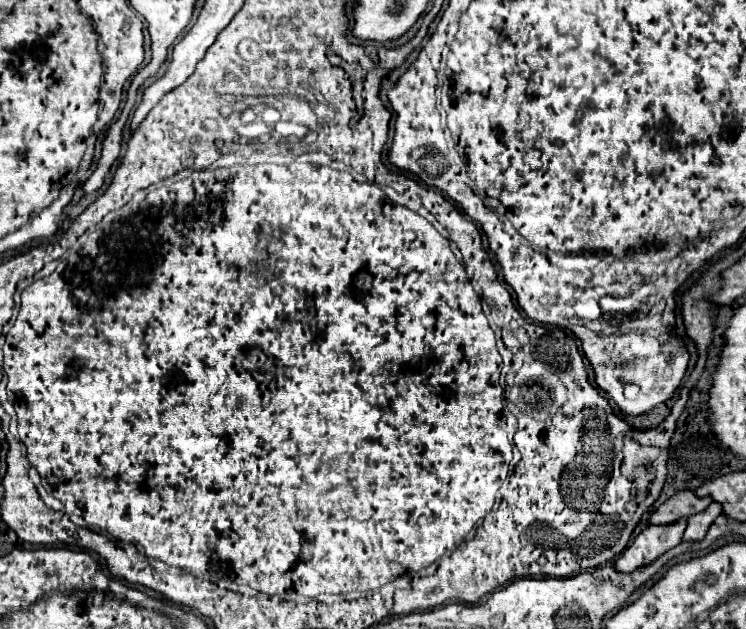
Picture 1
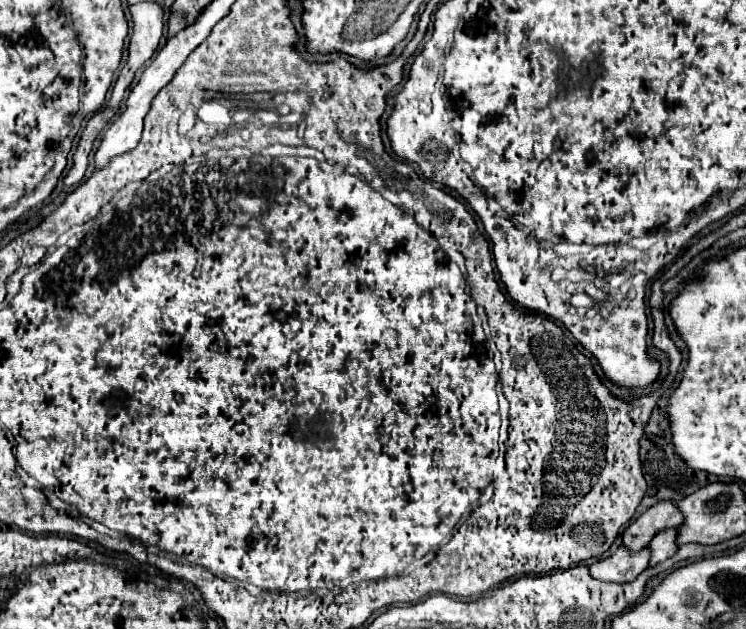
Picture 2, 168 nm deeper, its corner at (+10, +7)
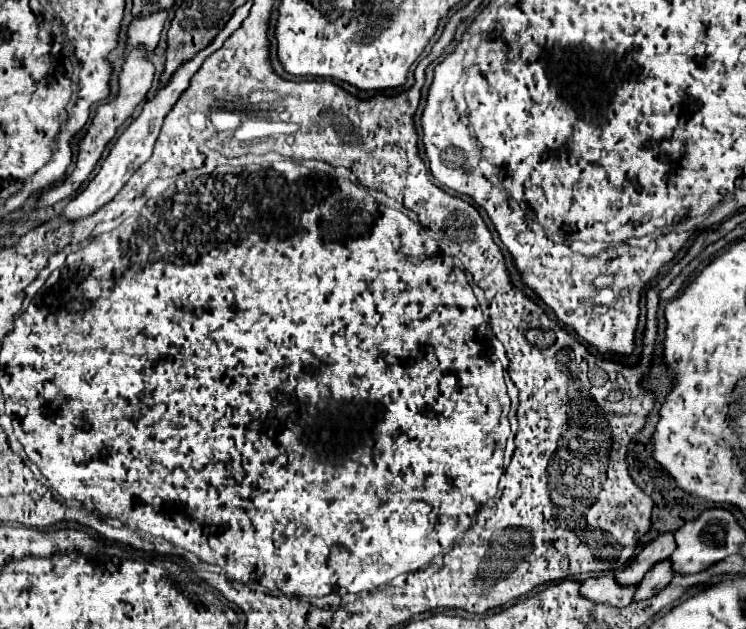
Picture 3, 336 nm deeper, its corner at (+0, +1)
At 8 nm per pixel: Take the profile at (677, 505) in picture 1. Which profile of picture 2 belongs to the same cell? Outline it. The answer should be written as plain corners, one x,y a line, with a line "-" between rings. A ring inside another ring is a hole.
664,499
648,507
634,523
630,523
622,533
622,541
628,549
638,551
646,547
658,531
666,527
676,527
680,523
682,523
682,513
678,505
670,499

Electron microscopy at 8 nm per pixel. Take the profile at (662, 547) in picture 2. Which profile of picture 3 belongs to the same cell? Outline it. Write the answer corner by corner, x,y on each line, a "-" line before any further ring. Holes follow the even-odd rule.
670,561
658,563
656,567
652,567
652,571
646,573
642,583
638,585
634,601
644,601
644,599
650,599
650,597
658,595
660,589
664,589
670,583
670,579
672,579
672,565
670,565

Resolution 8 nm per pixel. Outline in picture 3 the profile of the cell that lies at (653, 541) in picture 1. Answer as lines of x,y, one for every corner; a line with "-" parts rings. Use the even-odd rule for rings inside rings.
594,575
582,581
580,593
594,603
608,603
612,607
626,607
632,603
636,587
620,587
612,575

